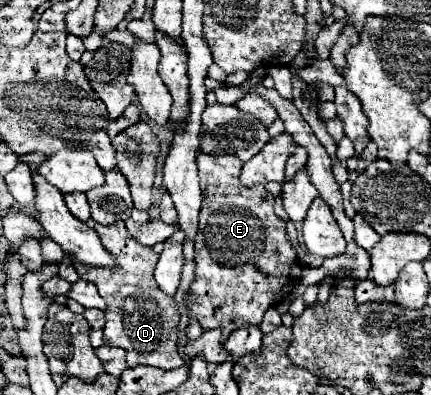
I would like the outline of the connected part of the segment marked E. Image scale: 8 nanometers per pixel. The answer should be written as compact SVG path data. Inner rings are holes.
M198 156L198 174L204 202L200 210L198 234L194 238L196 282L192 284L190 316L196 318L204 330L220 328L224 336L222 342L232 330L244 324L260 324L264 312L270 306L276 306L296 288L302 272L296 250L286 238L284 222L274 214L274 196L262 184L252 184L252 188L244 188L244 184L240 184L240 170L242 162L236 156Z

